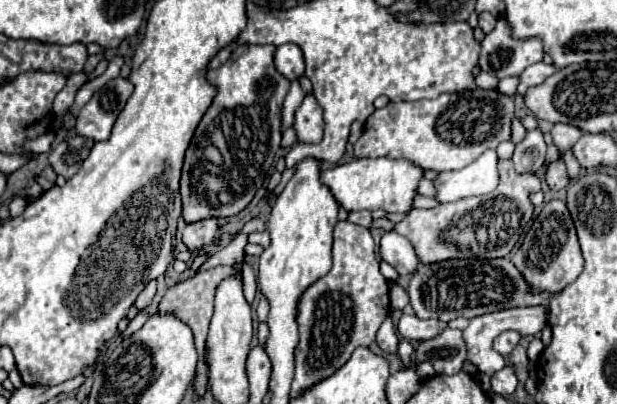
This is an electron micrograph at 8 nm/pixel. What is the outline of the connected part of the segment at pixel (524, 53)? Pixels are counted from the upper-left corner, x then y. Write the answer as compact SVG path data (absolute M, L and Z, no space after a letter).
M499 18L495 30L481 42L479 68L495 74L497 78L519 76L527 66L543 60L543 44L537 38L519 42L511 38L507 22Z

